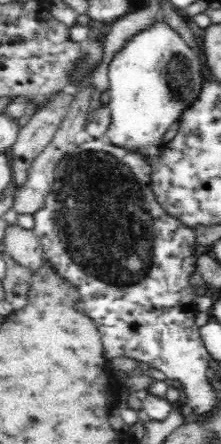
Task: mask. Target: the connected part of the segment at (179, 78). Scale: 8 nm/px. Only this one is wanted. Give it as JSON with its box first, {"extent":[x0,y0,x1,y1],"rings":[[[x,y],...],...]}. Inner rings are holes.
{"extent":[105,17,204,163],"rings":[[[158,17],[157,23],[134,35],[127,41],[124,47],[116,53],[108,65],[107,75],[109,77],[108,92],[110,94],[110,102],[106,106],[110,109],[111,121],[105,131],[105,140],[121,147],[122,149],[127,149],[128,151],[137,153],[137,155],[141,156],[141,159],[145,159],[148,163],[160,161],[160,159],[162,159],[162,153],[164,153],[164,145],[166,145],[166,143],[164,143],[164,135],[168,133],[168,129],[170,129],[172,125],[177,125],[178,122],[181,121],[181,118],[184,117],[184,113],[187,109],[196,103],[197,95],[200,95],[200,92],[203,91],[202,85],[204,81],[204,71],[201,68],[198,56],[192,52],[192,49],[188,46],[188,43],[180,37],[180,34],[176,33],[168,24],[161,21]]]}

